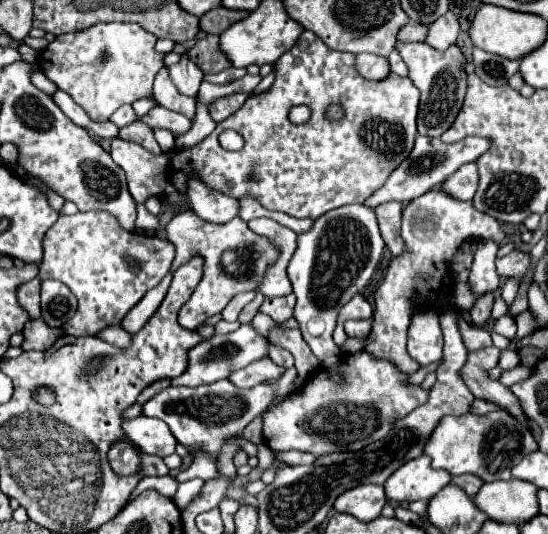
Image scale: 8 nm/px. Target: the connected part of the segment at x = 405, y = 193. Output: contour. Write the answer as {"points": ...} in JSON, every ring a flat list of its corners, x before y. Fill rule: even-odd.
{"points":[[416,137,416,143,414,143,414,149,410,151,410,157,406,157,406,161,402,161,398,165,398,169,394,169,390,173,386,183,378,191,374,191,364,201,364,205,370,209,376,209,378,205,388,203,388,201,404,203,404,201,416,199,422,193,426,193,434,187,440,187,442,181,446,181,446,177,450,177,450,173,454,173,458,167,476,161,482,153,486,153,490,149,490,145,492,145,492,141,486,137,466,137,458,143,448,143,448,145,444,141,440,141,439,138]]}

